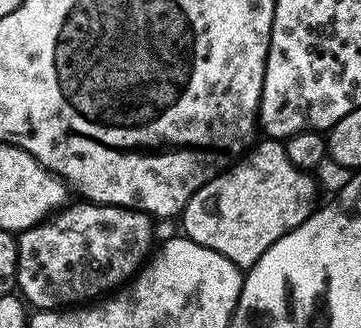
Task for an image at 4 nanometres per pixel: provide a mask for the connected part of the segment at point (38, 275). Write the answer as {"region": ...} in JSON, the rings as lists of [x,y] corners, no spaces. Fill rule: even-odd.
{"region":[[[89,201],[77,202],[63,206],[45,223],[29,227],[17,236],[16,287],[31,308],[61,311],[101,300],[131,282],[155,246],[156,223],[145,211],[107,207],[104,203]]]}

